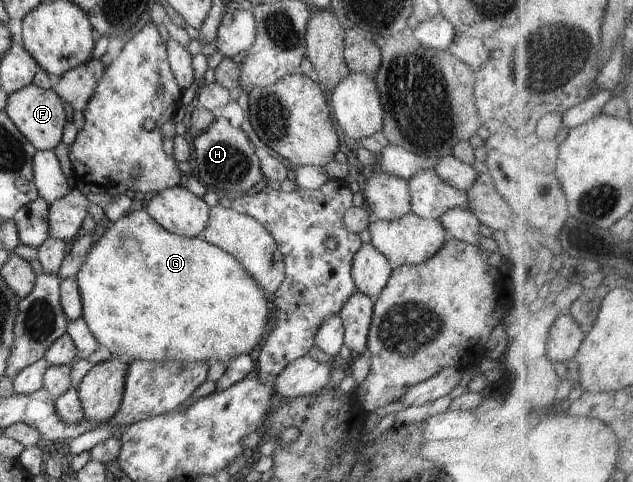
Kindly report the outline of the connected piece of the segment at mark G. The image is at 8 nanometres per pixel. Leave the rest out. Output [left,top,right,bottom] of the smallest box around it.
[72,209,272,366]

